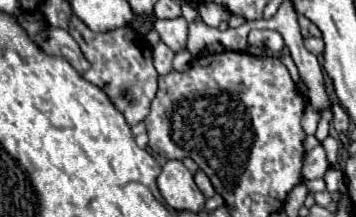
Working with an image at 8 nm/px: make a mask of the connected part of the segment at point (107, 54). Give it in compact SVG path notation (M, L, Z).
M75 16L69 22L69 34L77 40L85 58L91 62L91 68L83 74L83 78L99 86L111 98L111 102L125 116L129 126L141 122L149 114L149 104L155 98L157 78L159 78L151 62L151 50L143 42L143 38L129 26L123 30L109 30L103 34L95 34Z

